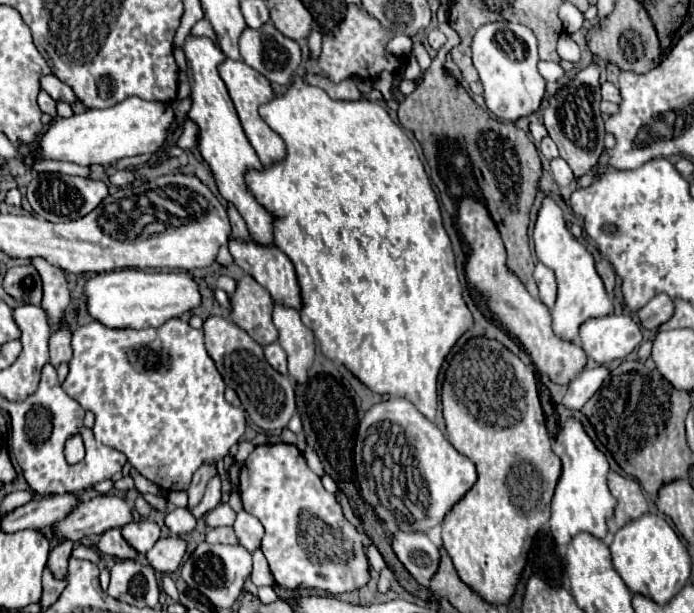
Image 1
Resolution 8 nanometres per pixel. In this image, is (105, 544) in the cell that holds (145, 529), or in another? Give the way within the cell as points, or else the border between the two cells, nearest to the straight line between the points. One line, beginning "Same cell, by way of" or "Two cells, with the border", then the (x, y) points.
Two cells, with the border (121, 528), (123, 539), (125, 539), (125, 541), (135, 551), (137, 551), (139, 557)

